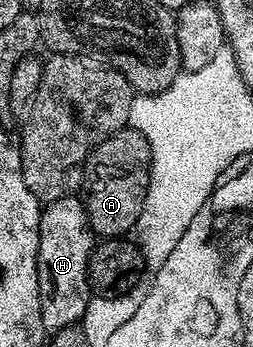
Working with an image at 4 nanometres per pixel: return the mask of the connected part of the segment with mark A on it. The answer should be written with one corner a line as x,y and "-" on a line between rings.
122,133
107,141
86,168
82,212
87,214
92,230
103,239
119,239
134,230
139,223
145,187
149,183
151,151
142,133

